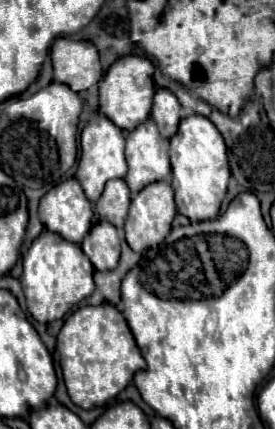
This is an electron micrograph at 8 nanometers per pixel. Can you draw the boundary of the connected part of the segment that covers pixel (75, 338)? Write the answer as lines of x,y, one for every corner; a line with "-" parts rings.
110,303
86,305
76,309
62,325
56,351
60,353
60,365
64,373
64,383
70,399
82,407
106,407
114,397
130,383
132,375
138,369
146,367
144,357
126,325
124,315

